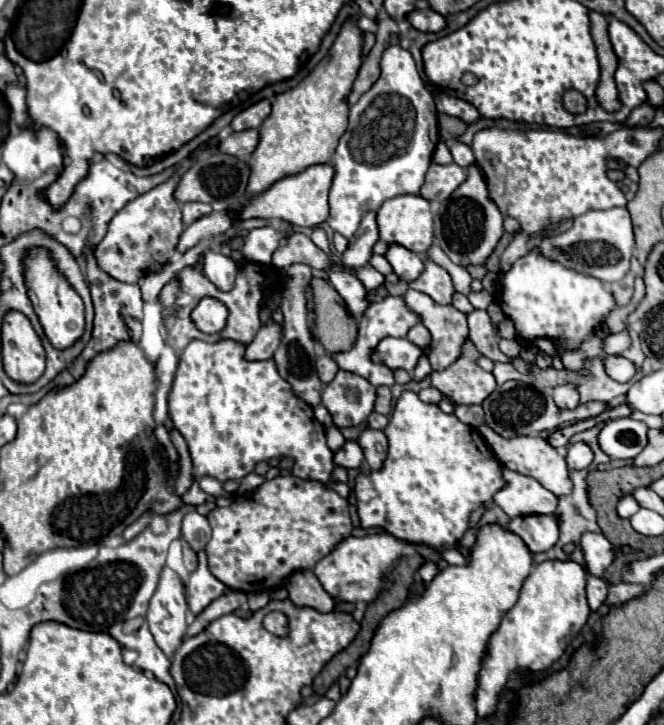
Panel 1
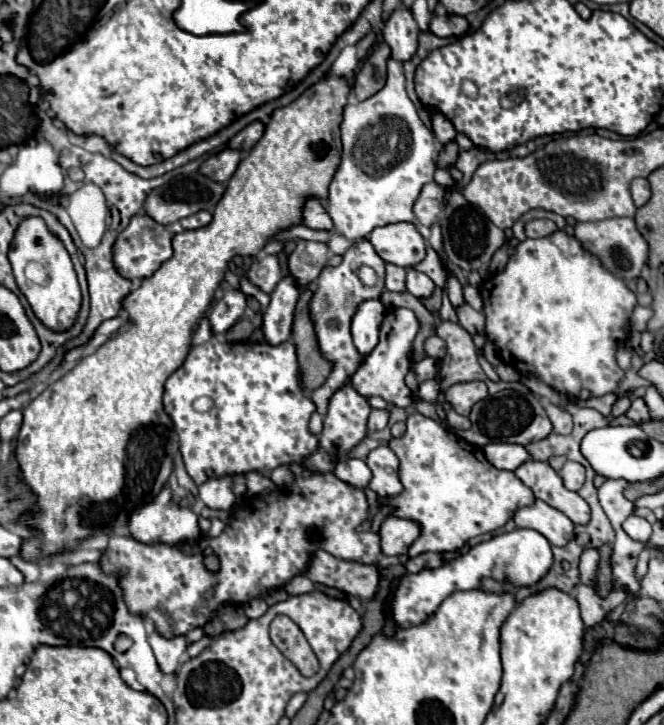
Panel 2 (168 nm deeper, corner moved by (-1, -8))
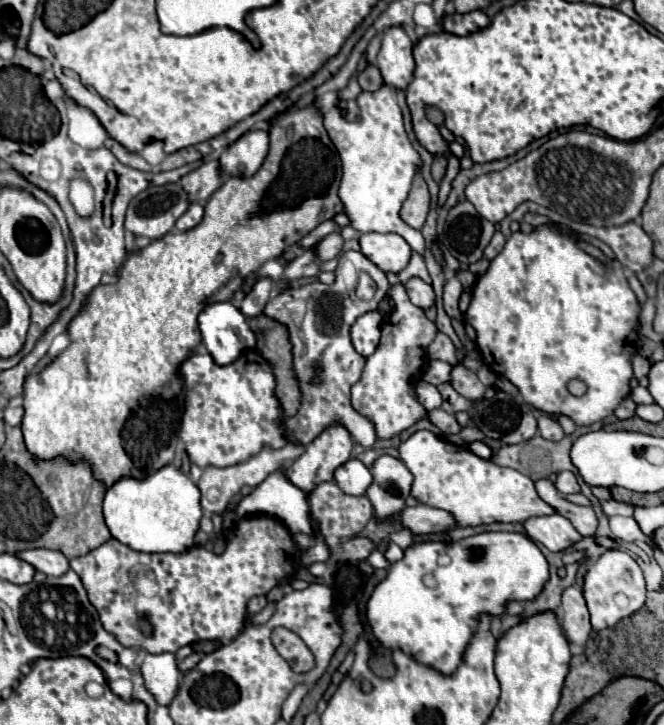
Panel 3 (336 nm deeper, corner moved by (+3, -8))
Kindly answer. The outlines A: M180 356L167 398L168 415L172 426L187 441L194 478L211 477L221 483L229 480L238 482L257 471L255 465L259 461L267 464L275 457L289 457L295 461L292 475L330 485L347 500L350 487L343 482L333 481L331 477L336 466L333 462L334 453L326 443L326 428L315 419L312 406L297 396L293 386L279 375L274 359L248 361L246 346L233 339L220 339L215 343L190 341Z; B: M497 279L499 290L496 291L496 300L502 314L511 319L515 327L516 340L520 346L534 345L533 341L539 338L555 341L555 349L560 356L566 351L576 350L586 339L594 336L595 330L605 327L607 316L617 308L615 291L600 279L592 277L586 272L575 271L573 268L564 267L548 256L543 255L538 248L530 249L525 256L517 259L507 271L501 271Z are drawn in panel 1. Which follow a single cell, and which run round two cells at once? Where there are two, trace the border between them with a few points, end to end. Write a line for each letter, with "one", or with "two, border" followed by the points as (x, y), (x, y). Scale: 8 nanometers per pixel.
A: one
B: one

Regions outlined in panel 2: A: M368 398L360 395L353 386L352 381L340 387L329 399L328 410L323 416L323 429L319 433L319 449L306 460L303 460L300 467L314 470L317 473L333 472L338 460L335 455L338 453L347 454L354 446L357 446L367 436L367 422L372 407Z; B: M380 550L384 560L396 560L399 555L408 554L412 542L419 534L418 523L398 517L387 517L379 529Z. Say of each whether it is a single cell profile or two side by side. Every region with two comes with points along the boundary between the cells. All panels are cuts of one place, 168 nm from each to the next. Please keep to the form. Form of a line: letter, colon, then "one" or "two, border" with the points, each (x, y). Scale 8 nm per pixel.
A: one
B: one

